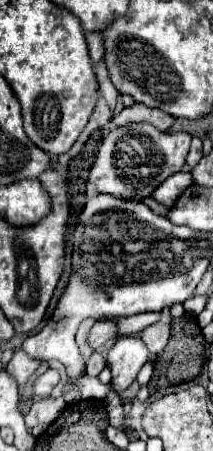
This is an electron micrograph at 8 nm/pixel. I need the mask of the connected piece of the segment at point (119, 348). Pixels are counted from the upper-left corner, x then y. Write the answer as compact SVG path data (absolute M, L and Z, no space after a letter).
M122 336L108 350L106 366L112 372L112 384L116 392L128 388L134 380L142 364L150 358L146 344L138 336Z

